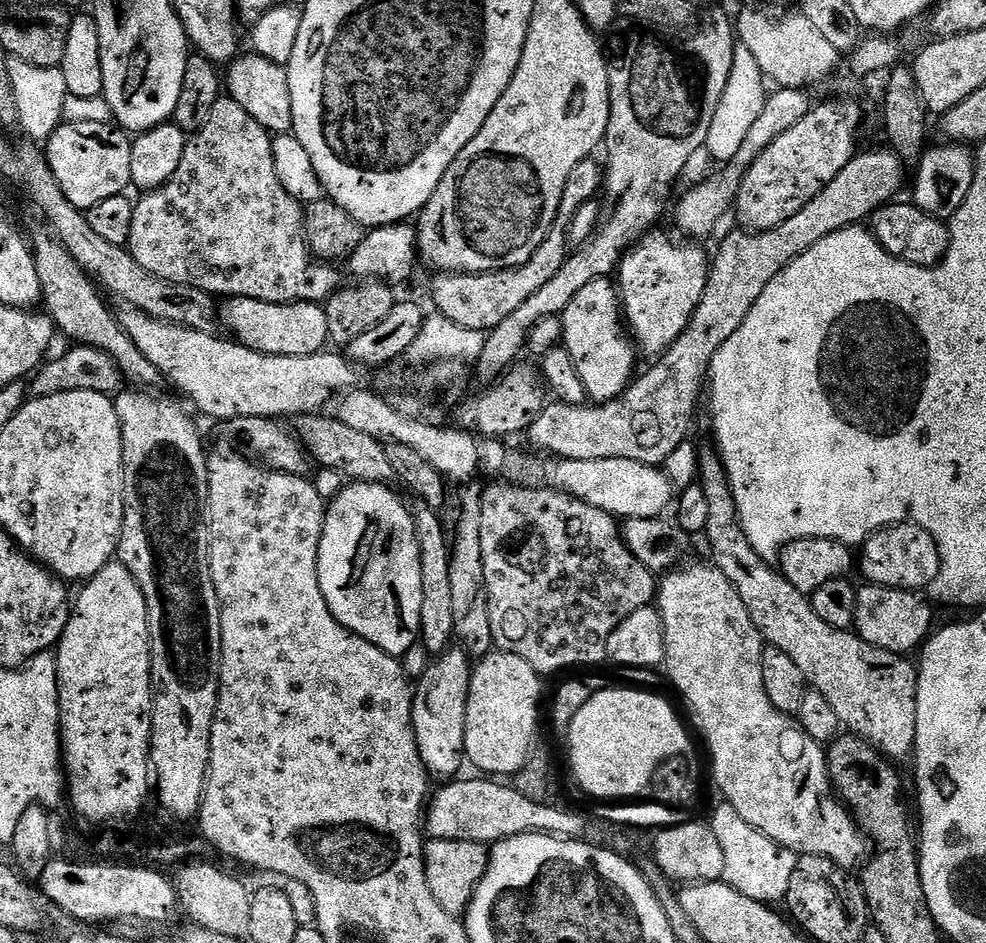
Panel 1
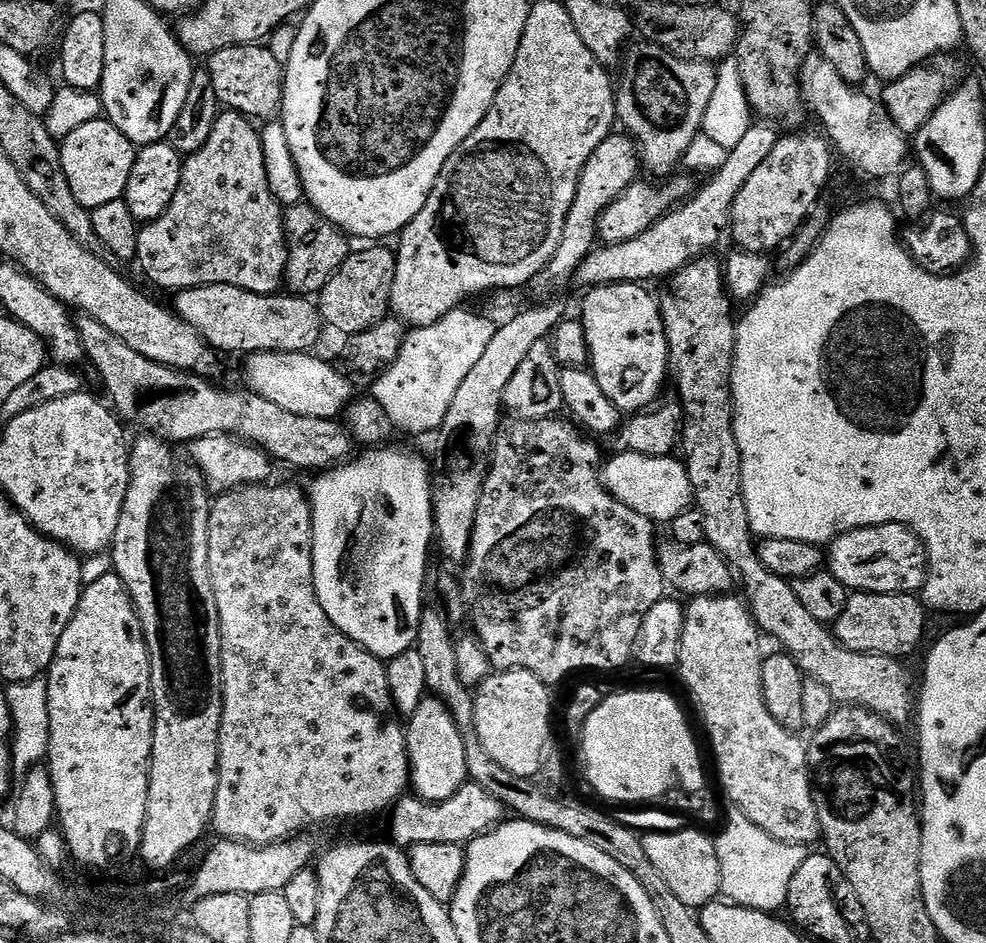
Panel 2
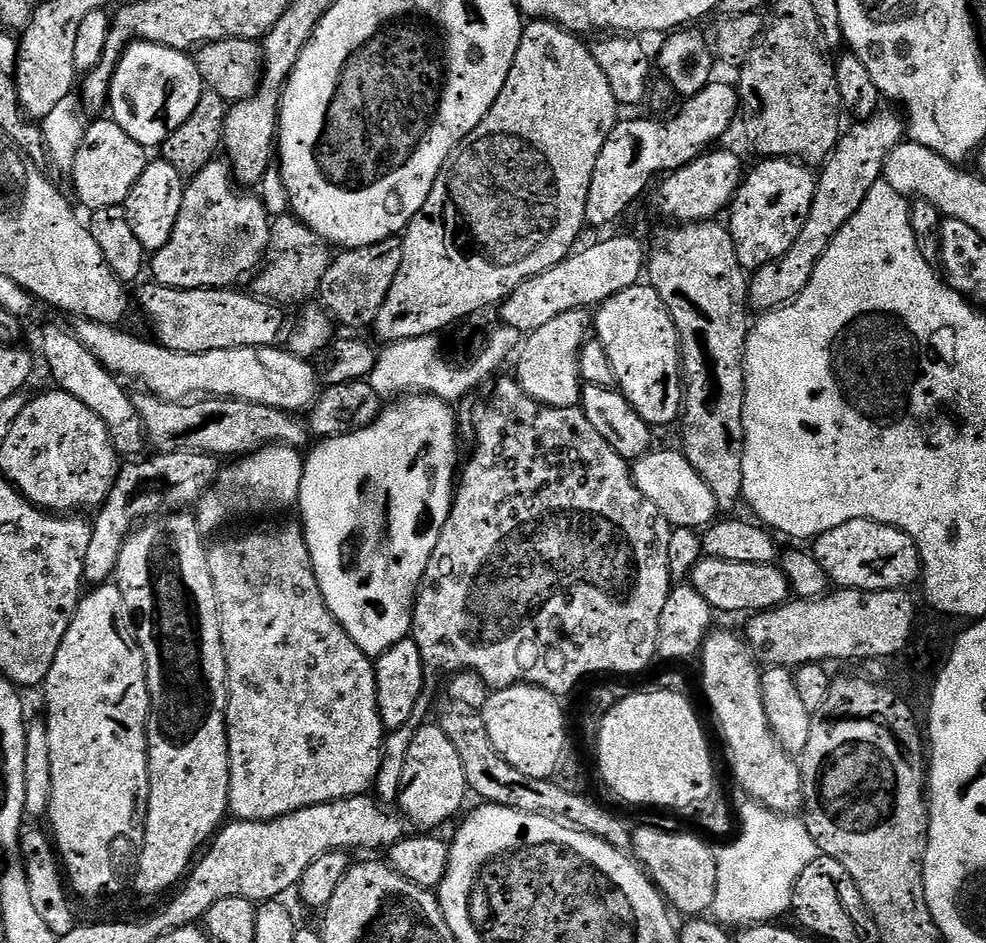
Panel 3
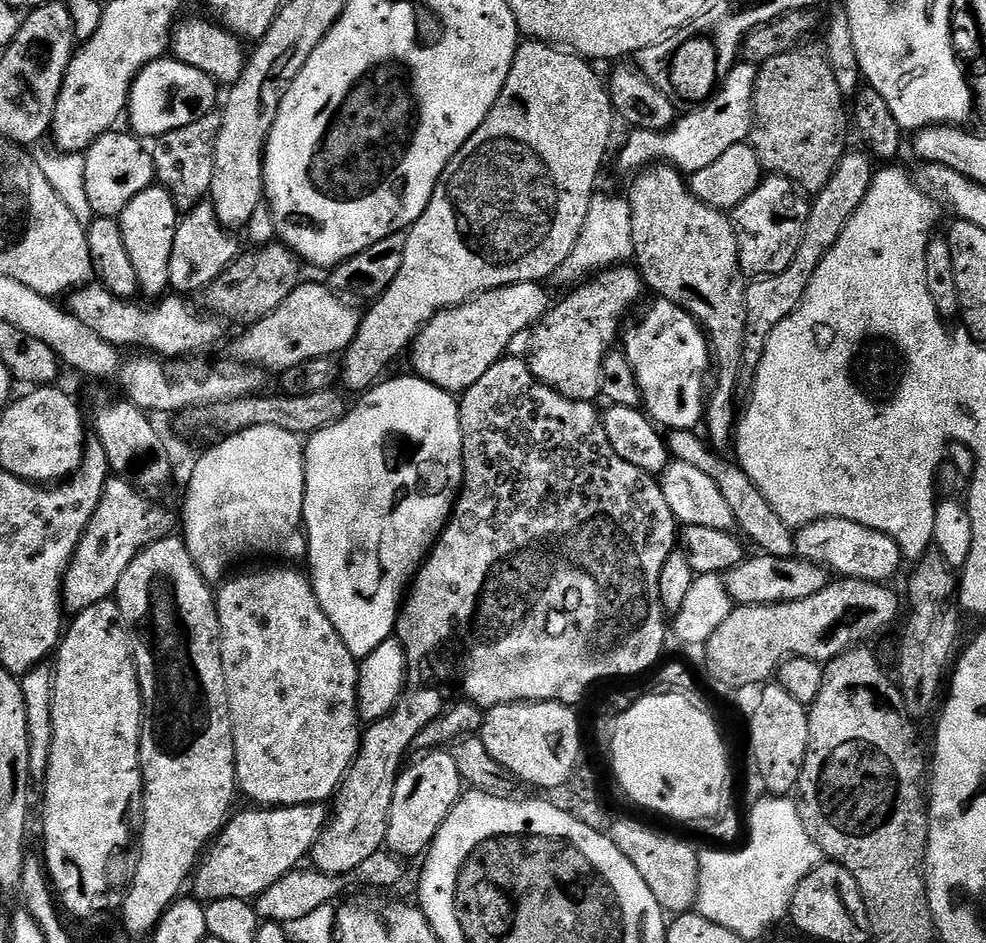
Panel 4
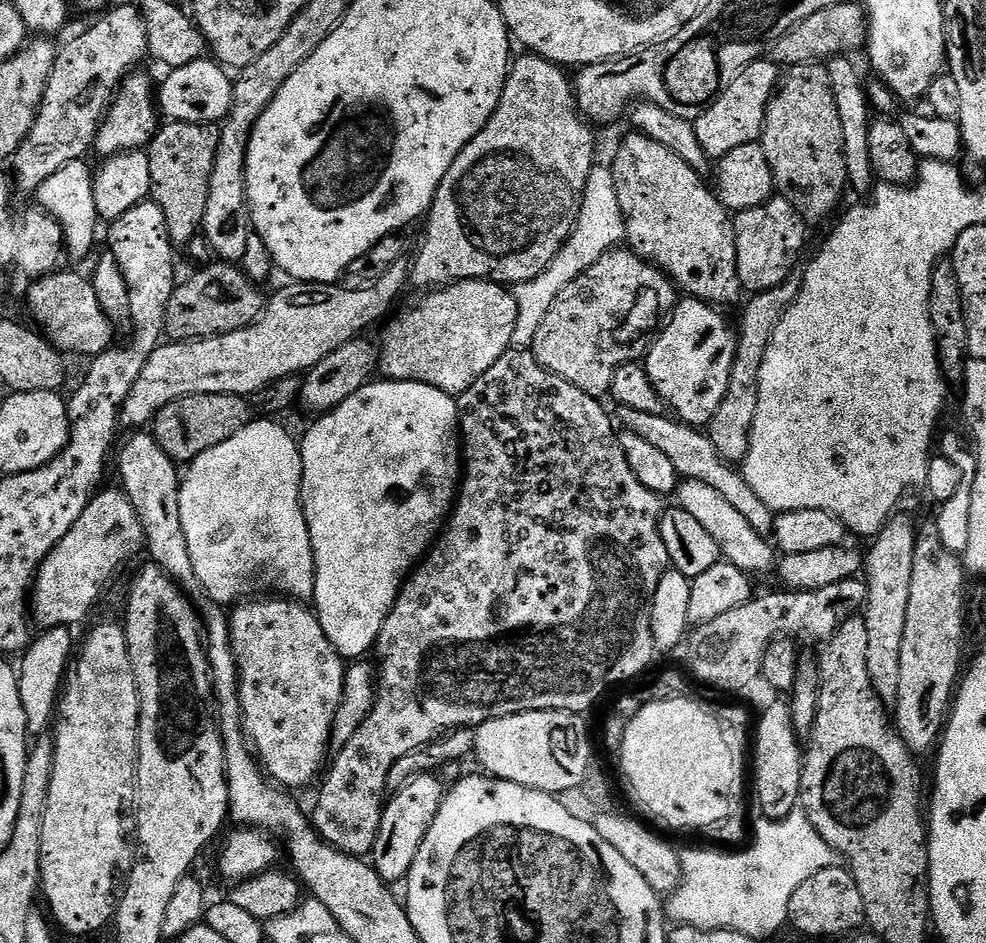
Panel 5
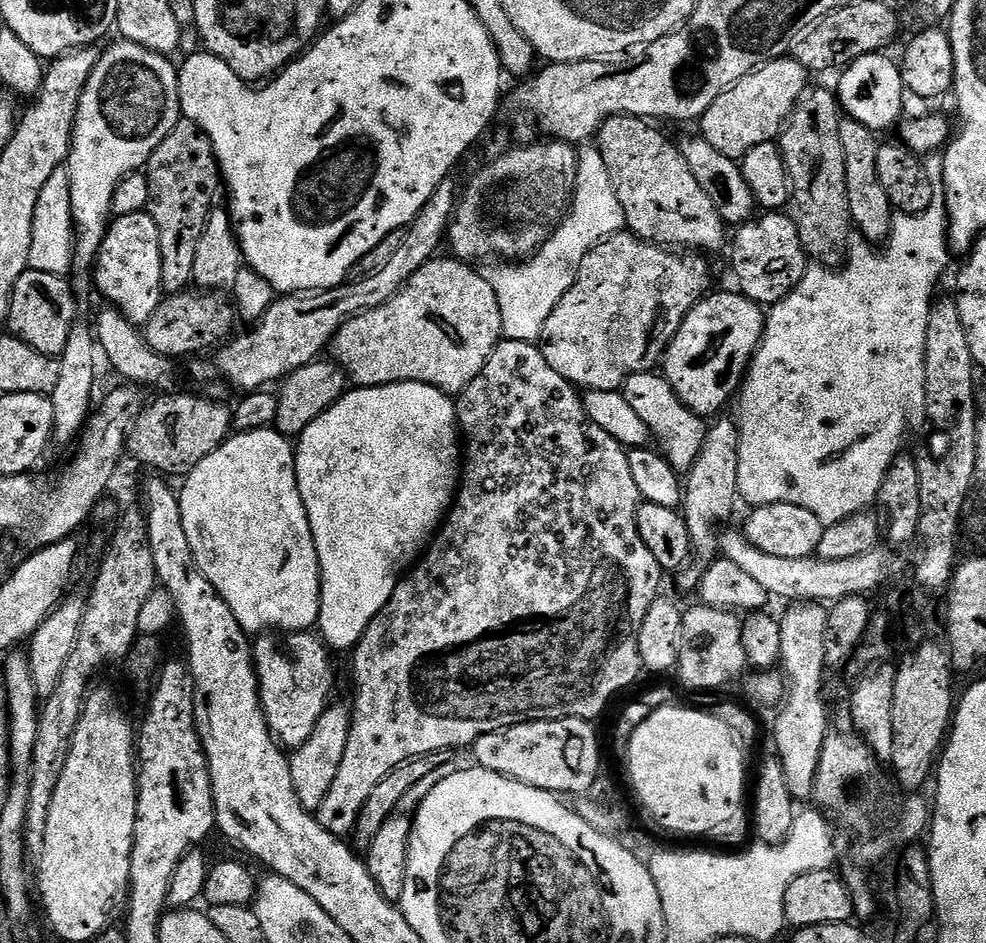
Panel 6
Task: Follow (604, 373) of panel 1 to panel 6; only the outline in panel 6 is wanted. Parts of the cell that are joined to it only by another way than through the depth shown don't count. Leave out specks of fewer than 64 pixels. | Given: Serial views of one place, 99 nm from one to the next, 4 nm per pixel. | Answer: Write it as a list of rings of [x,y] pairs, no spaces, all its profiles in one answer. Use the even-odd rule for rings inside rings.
[[[736,290],[715,292],[713,291],[703,300],[699,300],[690,310],[690,314],[686,314],[678,334],[674,334],[674,338],[668,343],[668,349],[665,350],[662,361],[662,375],[678,394],[681,402],[691,412],[697,412],[698,415],[705,418],[715,417],[717,415],[715,412],[732,395],[732,399],[737,395],[752,363],[752,357],[756,355],[760,341],[764,338],[764,321],[766,319],[765,309],[761,305],[755,304],[749,296]]]

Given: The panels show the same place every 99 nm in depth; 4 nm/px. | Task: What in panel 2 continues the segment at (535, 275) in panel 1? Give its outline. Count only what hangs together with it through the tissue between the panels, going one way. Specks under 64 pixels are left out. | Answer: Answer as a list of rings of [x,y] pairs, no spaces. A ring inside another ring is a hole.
[[[627,134],[607,136],[602,142],[602,146],[598,146],[598,150],[594,150],[594,154],[590,154],[590,162],[586,162],[586,166],[578,178],[578,194],[574,194],[574,206],[570,206],[570,214],[566,214],[566,226],[562,230],[562,240],[558,242],[558,248],[554,250],[544,271],[537,274],[535,279],[537,285],[552,284],[555,280],[566,279],[567,276],[569,279],[575,273],[589,252],[593,251],[594,243],[598,238],[600,215],[631,184],[637,183],[636,171],[639,173],[641,168],[636,145],[632,143],[632,137]]]

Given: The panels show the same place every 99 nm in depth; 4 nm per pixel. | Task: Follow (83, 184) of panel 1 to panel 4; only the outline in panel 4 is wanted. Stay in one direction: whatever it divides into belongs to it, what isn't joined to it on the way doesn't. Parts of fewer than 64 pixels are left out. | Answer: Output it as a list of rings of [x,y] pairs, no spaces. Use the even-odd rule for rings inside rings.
[[[113,130],[99,136],[87,152],[83,153],[86,198],[89,199],[89,206],[96,216],[119,217],[128,203],[138,194],[142,194],[142,190],[153,187],[156,180],[151,151],[147,147],[143,148],[140,145],[143,143],[135,135],[120,131]]]

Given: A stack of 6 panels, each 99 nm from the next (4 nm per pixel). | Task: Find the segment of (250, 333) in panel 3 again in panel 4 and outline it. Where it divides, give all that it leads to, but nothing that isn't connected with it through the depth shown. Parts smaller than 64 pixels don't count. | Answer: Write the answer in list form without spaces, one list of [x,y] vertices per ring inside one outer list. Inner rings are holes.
[[[89,282],[83,288],[76,289],[71,293],[70,311],[72,315],[77,316],[79,320],[86,326],[90,326],[90,330],[94,330],[94,334],[101,336],[103,340],[107,340],[109,344],[114,345],[121,350],[132,348],[149,348],[149,353],[155,354],[160,358],[168,358],[164,356],[188,356],[191,352],[204,352],[207,348],[212,348],[224,336],[225,321],[221,320],[215,314],[205,314],[199,307],[191,308],[187,304],[185,297],[180,294],[168,294],[159,301],[157,308],[147,308],[144,304],[128,304],[127,299],[114,296],[103,284],[99,282]]]

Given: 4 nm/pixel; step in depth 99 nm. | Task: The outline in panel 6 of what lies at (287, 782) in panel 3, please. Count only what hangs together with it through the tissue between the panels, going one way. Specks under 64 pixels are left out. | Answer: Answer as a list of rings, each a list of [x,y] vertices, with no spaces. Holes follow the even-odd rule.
[[[311,631],[264,634],[255,641],[256,677],[260,683],[260,701],[264,707],[264,716],[268,720],[268,731],[285,749],[295,750],[304,745],[310,734],[314,734],[318,718],[322,718],[322,714],[328,709],[330,703],[328,695],[332,692],[331,655],[333,656],[333,653],[328,645],[319,635]]]

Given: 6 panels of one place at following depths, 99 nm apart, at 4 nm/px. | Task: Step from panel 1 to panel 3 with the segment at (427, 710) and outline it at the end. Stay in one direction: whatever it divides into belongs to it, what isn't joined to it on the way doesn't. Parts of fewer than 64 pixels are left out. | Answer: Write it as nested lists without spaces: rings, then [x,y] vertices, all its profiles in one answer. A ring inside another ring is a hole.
[[[432,722],[425,728],[417,727],[416,736],[404,759],[398,797],[399,815],[411,827],[412,824],[416,827],[413,829],[436,830],[439,824],[446,823],[459,812],[467,796],[470,796],[470,789],[466,782],[466,770],[462,770],[458,750],[454,750],[450,738],[446,738],[439,723]]]

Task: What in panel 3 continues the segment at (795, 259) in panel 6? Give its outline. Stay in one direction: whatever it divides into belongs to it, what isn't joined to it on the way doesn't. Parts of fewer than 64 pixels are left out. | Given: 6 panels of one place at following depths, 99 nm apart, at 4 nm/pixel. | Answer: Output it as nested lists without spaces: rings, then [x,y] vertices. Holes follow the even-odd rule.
[[[764,158],[759,163],[757,168],[747,169],[730,205],[732,217],[726,220],[738,262],[746,270],[775,264],[794,246],[798,234],[802,234],[802,226],[806,226],[818,179],[817,173],[803,162]]]

